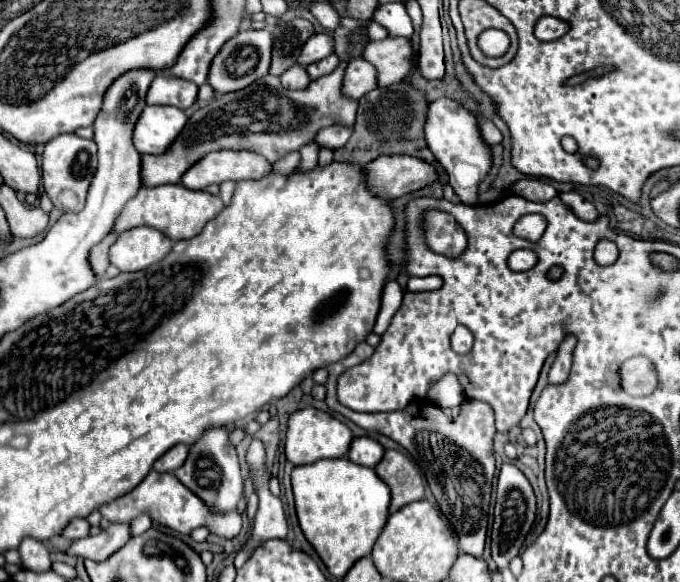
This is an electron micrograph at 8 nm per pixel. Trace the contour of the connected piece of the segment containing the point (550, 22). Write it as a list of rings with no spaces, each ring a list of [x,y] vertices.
[[[545,17],[545,19],[539,19],[539,23],[537,23],[537,27],[535,27],[535,35],[541,33],[541,29],[567,29],[567,23],[561,21],[561,19]]]

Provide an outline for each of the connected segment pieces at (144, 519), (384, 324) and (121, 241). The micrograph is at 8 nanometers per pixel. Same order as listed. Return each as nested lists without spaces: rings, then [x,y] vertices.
[[[139,515],[137,519],[133,519],[133,521],[129,523],[129,527],[131,527],[131,537],[139,537],[139,535],[143,535],[151,525],[153,525],[153,523],[151,523],[149,515]]]
[[[387,281],[381,293],[381,309],[373,327],[373,333],[383,335],[383,331],[389,327],[395,311],[401,307],[401,299],[403,299],[403,291],[399,287],[397,281]]]
[[[135,227],[117,237],[109,249],[109,261],[121,273],[143,271],[159,263],[173,247],[173,241],[153,227]]]

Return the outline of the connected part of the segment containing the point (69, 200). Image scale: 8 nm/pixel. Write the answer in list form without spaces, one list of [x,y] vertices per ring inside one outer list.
[[[75,133],[57,135],[45,145],[41,159],[41,183],[51,203],[63,213],[77,213],[85,207],[87,189],[97,169],[97,147],[93,139],[81,139]]]

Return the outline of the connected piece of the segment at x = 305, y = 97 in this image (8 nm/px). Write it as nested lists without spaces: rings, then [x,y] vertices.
[[[341,61],[341,67],[337,71],[333,71],[331,75],[325,75],[321,79],[311,81],[309,87],[305,87],[301,91],[289,91],[289,89],[281,87],[279,77],[267,75],[267,77],[259,79],[257,83],[249,85],[245,91],[235,91],[235,93],[229,93],[229,95],[217,95],[215,101],[211,101],[209,105],[197,109],[189,117],[189,121],[183,127],[183,131],[179,133],[179,137],[173,141],[173,145],[165,153],[161,153],[161,155],[141,155],[141,183],[143,183],[143,187],[157,187],[157,185],[165,185],[165,183],[179,183],[181,175],[195,161],[199,161],[203,155],[207,155],[211,151],[247,149],[247,151],[263,155],[267,161],[275,163],[285,153],[297,151],[301,145],[313,141],[315,133],[319,129],[323,129],[323,127],[331,127],[331,125],[353,127],[355,125],[355,113],[357,113],[357,101],[345,99],[341,95],[341,79],[343,79],[345,67],[347,67],[347,63]]]

